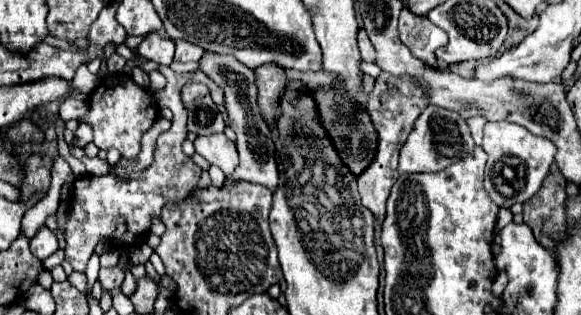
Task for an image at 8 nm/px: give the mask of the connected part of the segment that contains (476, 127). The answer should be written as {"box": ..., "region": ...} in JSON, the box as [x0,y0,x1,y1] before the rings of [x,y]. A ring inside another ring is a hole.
{"box":[467,115,487,145],"region":[[[475,115],[475,117],[469,117],[467,123],[471,125],[471,135],[473,135],[475,143],[481,145],[481,143],[483,143],[483,129],[485,123],[487,123],[487,119],[485,119],[483,115]]]}

